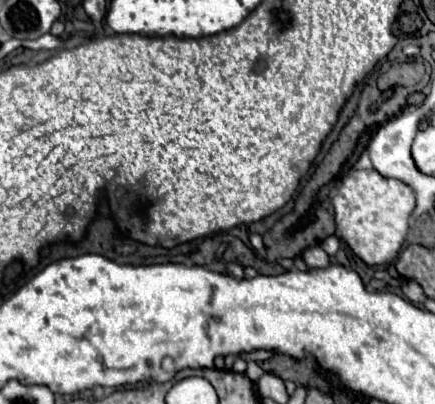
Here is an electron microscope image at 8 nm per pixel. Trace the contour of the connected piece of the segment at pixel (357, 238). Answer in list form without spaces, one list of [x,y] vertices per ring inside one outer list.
[[[351,170],[349,176],[343,178],[341,188],[333,198],[333,208],[335,208],[337,232],[349,244],[353,254],[369,266],[379,266],[379,264],[391,262],[397,256],[399,248],[403,246],[409,230],[409,218],[411,218],[411,212],[415,210],[415,194],[409,184],[397,178],[385,178],[377,170]]]

